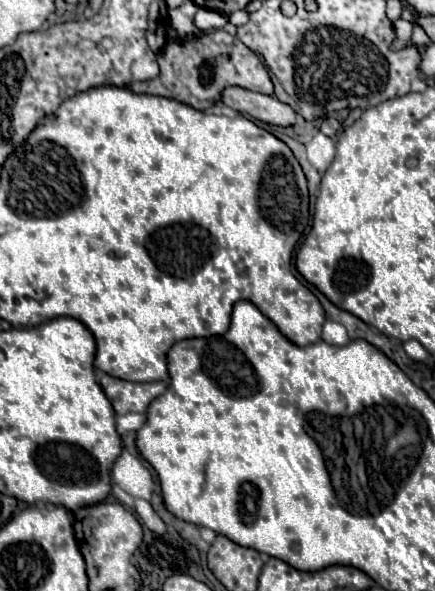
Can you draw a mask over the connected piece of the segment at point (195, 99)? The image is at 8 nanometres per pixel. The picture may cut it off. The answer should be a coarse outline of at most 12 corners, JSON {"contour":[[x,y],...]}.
{"contour":[[223,30],[171,42],[133,92],[197,110],[241,86],[269,96],[255,52]]}

